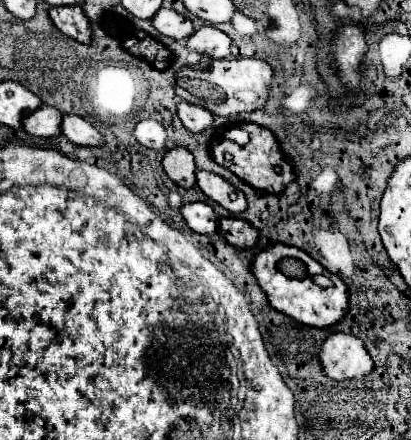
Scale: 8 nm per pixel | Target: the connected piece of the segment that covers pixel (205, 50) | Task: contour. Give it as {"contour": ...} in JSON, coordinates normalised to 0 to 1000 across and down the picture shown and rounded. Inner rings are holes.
{"contour":[[[496,57],[472,70],[453,93],[453,107],[462,116],[482,116],[511,134],[545,134],[560,120],[560,102],[560,84],[511,57]]]}

